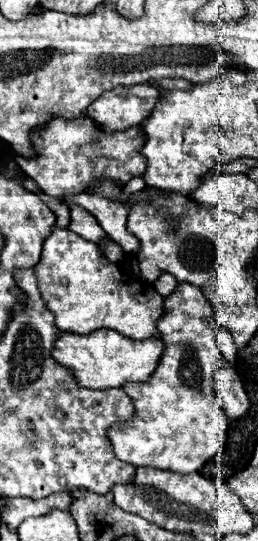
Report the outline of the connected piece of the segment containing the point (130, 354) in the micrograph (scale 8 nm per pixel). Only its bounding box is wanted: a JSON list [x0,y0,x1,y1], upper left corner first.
[52,330,164,390]

